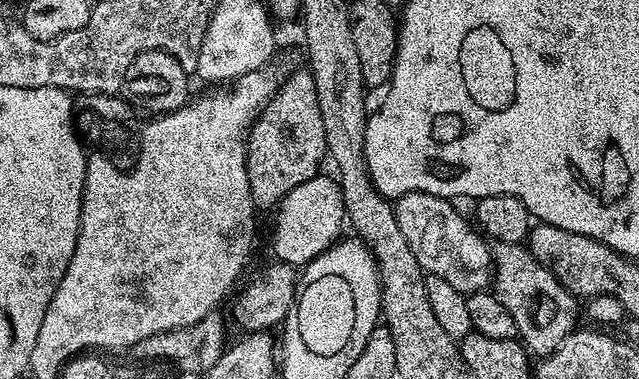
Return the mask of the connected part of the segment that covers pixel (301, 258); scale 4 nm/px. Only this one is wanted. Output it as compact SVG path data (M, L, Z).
M325 173L316 174L313 179L299 183L286 193L279 202L273 231L273 249L282 264L302 267L317 255L330 249L342 236L346 224L344 196L338 180Z

